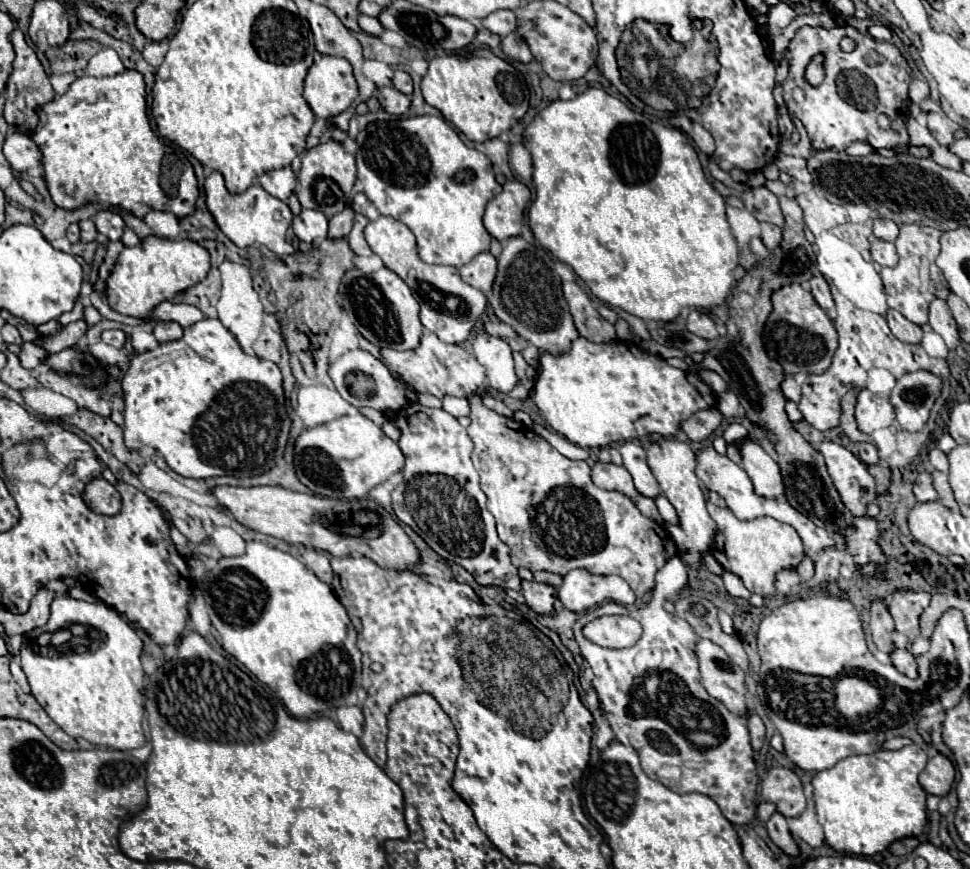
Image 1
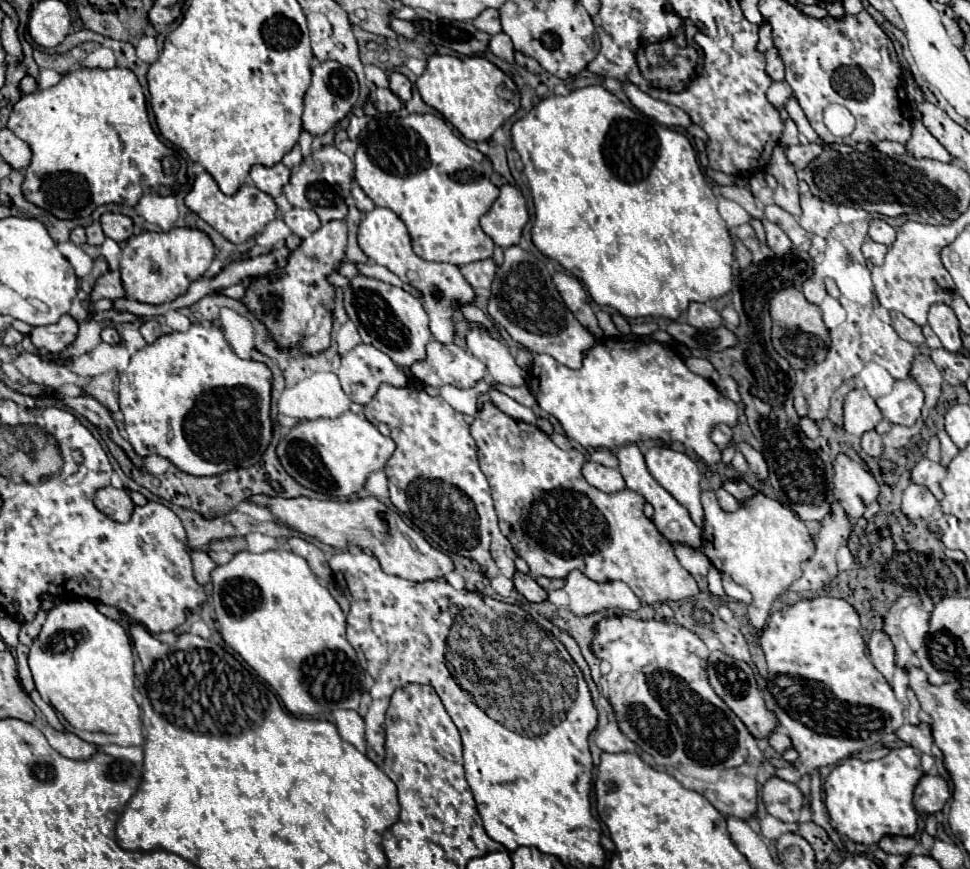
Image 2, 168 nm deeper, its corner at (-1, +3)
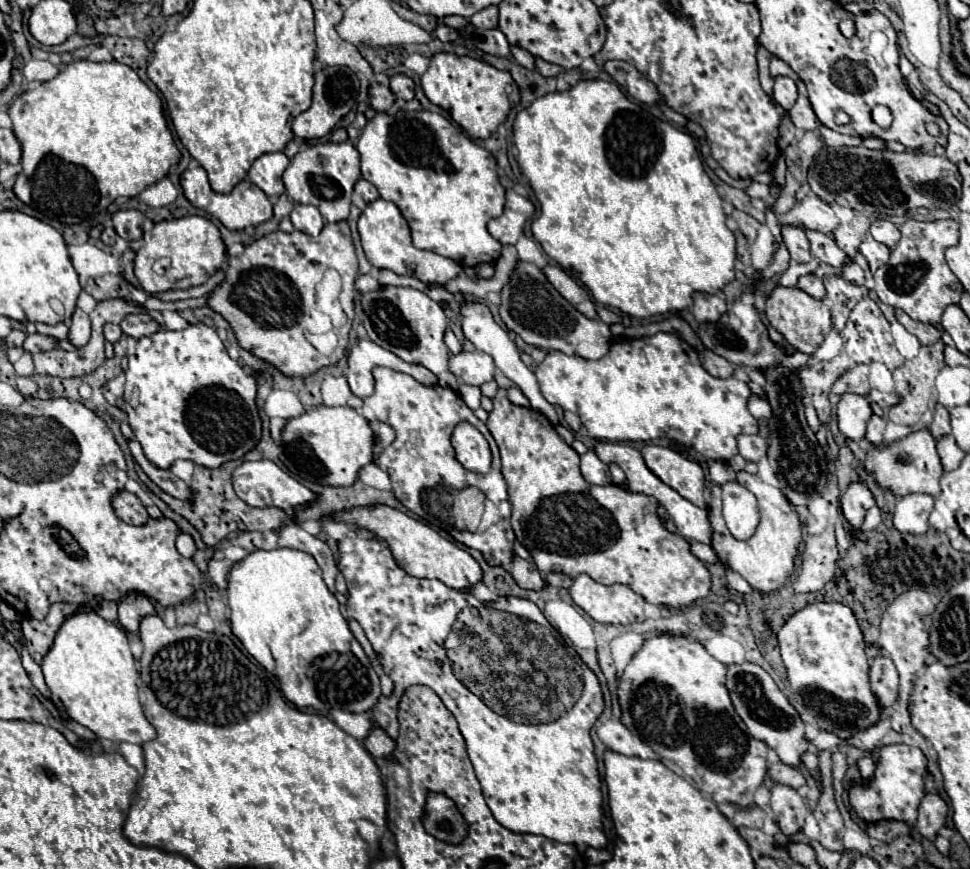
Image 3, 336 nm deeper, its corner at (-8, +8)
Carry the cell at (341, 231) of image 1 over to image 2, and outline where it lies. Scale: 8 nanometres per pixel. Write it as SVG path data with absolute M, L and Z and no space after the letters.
M339 219L323 223L307 241L301 241L301 245L291 251L289 263L283 269L277 269L281 273L279 279L271 281L265 275L247 289L241 301L269 327L269 333L277 343L285 347L301 343L303 351L307 353L319 353L330 346L332 327L329 321L321 323L324 316L332 316L333 309L333 287L325 277L345 259L345 247L347 221Z

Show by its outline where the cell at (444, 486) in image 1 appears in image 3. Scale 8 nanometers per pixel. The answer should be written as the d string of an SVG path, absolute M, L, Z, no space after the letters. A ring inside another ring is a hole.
M374 368L372 374L376 380L376 388L374 388L372 396L364 398L362 416L370 424L374 420L388 422L396 432L396 440L392 442L392 446L384 448L384 452L380 452L374 458L374 464L384 468L386 474L390 476L392 490L396 494L398 502L402 502L410 512L414 512L428 524L448 532L456 542L462 542L468 548L480 550L490 566L510 568L512 556L514 556L514 532L512 532L510 524L512 505L506 494L506 482L500 472L498 446L496 446L492 434L488 432L486 424L480 422L474 416L474 412L464 404L464 400L450 388L424 386L424 384L416 382L410 374L394 372L390 368ZM462 420L468 420L470 424L474 424L480 432L484 432L486 440L490 442L494 462L492 462L492 470L488 474L478 474L478 472L466 470L454 456L454 448L450 444L450 434L452 434L452 426L456 426ZM464 488L478 488L484 494L486 512L484 512L484 518L482 518L482 524L478 530L484 530L490 526L486 532L478 534L478 532L464 530L464 526L456 528L450 518L452 514L446 510L446 502L438 496L440 492L464 490ZM496 506L500 508L500 516L502 516L500 520L498 520Z

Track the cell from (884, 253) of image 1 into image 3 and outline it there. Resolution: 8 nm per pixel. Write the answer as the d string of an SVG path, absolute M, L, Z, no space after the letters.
M872 238L864 240L858 250L860 250L860 254L868 260L870 272L876 272L882 264L886 264L886 260L888 260L888 256L890 256L890 250L888 250L884 244L880 244L880 242L872 240Z

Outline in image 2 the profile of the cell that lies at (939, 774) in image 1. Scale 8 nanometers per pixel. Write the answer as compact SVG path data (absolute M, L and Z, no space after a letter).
M923 775L915 787L915 807L921 813L937 813L949 799L949 785L939 775Z

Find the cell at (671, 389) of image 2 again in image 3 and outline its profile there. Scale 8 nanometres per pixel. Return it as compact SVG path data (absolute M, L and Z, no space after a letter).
M658 332L654 336L616 342L610 352L600 360L584 360L580 356L566 356L562 352L548 352L544 362L536 368L536 378L544 398L550 404L558 404L564 410L578 414L582 426L596 440L608 442L650 442L658 436L676 440L710 460L728 462L738 454L736 436L758 434L758 420L748 412L750 388L744 368L736 368L726 380L710 376L698 358L698 352L686 344L680 336Z

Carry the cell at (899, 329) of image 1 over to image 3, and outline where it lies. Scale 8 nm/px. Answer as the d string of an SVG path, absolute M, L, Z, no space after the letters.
M896 310L896 320L910 332L914 334L920 344L934 344L940 340L940 332L932 326L932 324L924 324L924 322L916 322L912 320L908 314L904 314L902 310Z

